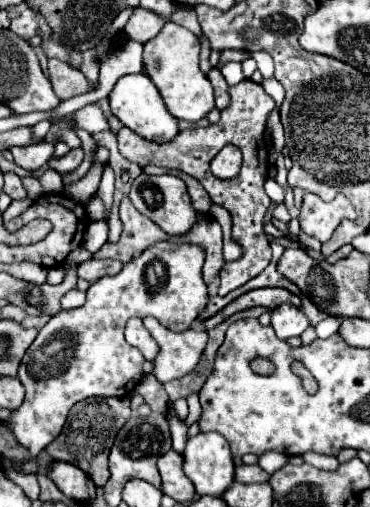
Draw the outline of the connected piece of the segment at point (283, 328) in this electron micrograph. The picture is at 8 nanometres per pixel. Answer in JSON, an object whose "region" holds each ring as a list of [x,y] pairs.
{"region":[[[281,304],[271,312],[271,326],[281,340],[287,340],[291,336],[301,336],[307,330],[309,320],[301,308],[293,304]]]}

